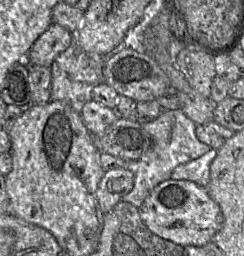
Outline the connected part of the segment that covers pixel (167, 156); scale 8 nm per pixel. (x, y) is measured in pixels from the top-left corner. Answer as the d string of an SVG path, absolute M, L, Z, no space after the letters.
M181 109L163 110L159 117L142 126L152 139L152 147L140 160L126 161L125 169L133 173L134 185L122 198L122 201L129 202L137 208L157 185L171 179L171 174L178 165L197 159L211 149L197 138L196 124Z

